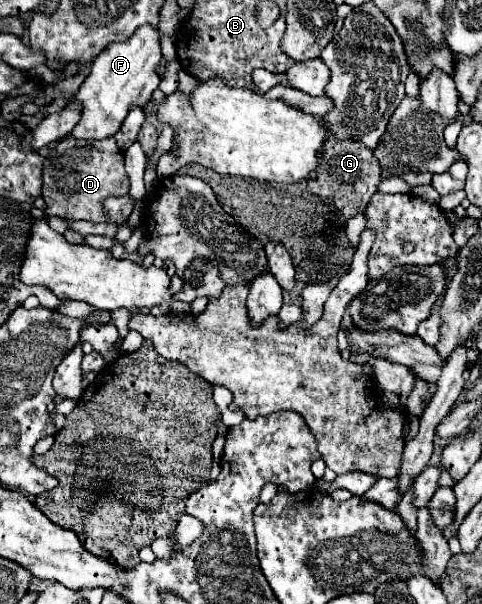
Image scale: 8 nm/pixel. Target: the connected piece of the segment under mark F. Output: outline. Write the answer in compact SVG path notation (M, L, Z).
M143 24L129 40L109 44L93 62L91 74L81 84L75 98L83 104L83 116L73 128L71 136L85 140L103 140L113 136L127 116L127 110L135 104L145 106L151 94L159 88L161 78L155 68L161 62L161 30L151 24Z

